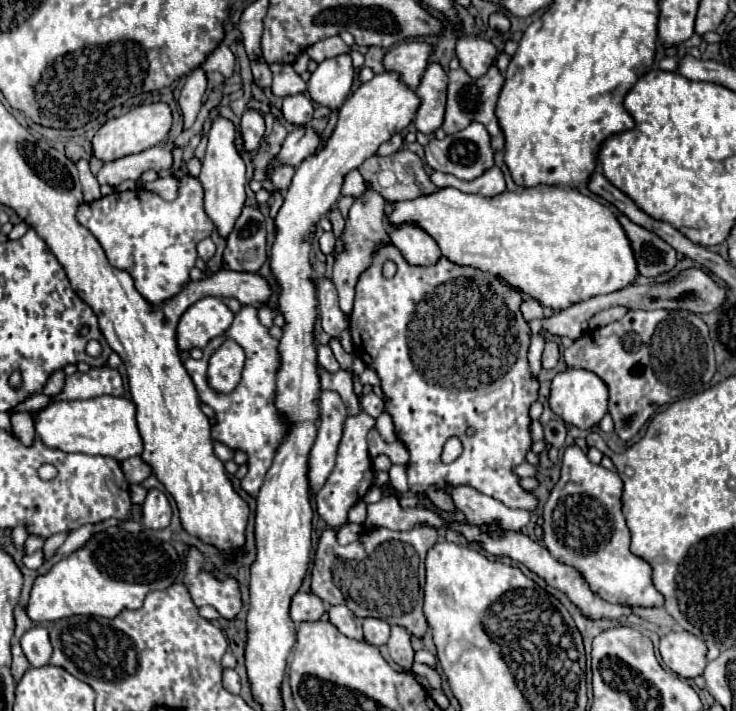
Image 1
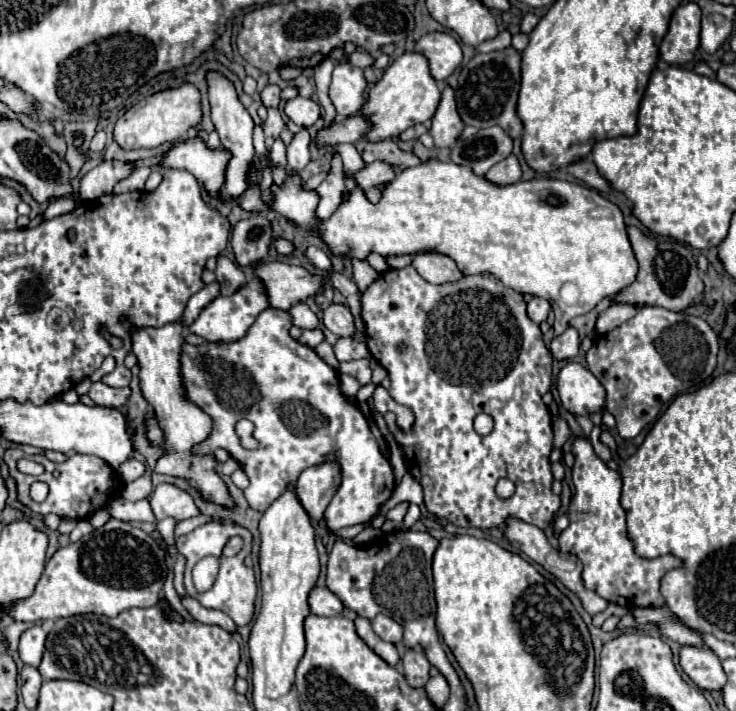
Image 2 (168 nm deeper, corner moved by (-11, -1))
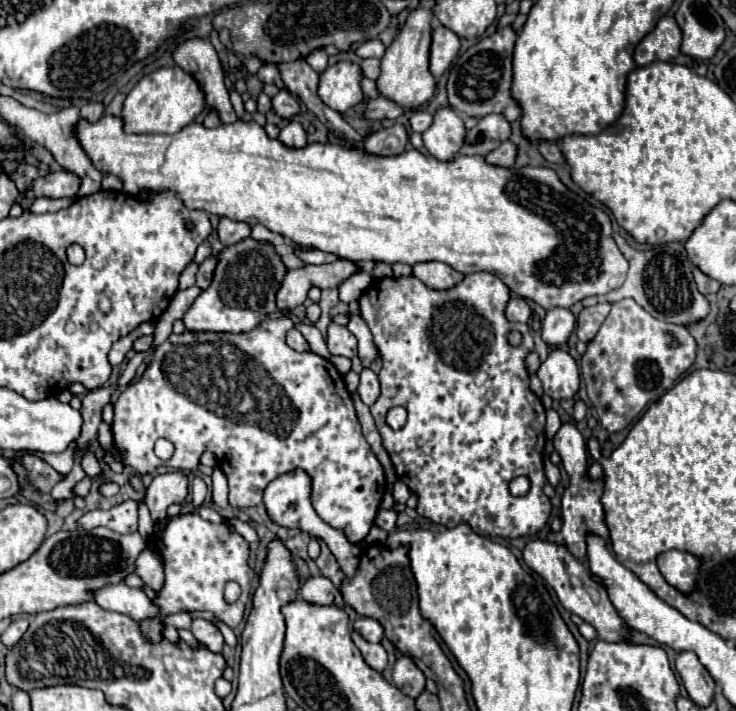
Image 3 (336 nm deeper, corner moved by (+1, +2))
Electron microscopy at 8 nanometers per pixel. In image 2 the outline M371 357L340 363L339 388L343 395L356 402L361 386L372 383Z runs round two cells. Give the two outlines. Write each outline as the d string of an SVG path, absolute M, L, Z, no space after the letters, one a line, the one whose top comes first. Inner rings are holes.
M371 357L361 358L360 360L351 360L350 362L340 363L340 371L342 374L348 374L352 376L355 380L360 383L361 386L366 386L372 383L372 373L370 363Z
M339 374L339 388L343 395L347 395L348 399L356 402L356 395L360 390L360 383L358 383L355 378L348 376L348 374Z

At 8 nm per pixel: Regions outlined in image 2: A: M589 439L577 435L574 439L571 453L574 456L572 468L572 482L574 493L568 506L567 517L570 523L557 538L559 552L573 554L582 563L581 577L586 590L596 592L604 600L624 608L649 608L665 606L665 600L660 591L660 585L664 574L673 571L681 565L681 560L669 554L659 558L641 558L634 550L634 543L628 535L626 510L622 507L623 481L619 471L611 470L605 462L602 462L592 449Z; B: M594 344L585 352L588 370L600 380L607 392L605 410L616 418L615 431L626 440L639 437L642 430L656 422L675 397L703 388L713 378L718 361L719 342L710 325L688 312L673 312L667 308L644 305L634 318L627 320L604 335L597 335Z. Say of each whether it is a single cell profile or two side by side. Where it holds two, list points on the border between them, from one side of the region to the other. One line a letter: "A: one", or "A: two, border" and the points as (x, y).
A: one
B: one

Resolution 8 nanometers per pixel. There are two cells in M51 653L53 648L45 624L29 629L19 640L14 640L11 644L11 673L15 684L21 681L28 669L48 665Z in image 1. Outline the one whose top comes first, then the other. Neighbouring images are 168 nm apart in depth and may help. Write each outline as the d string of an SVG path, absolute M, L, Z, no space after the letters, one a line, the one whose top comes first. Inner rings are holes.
M38 625L25 632L19 638L20 647L31 668L40 668L49 664L50 654L53 653L50 645L47 625Z
M14 640L12 642L11 654L11 673L16 684L21 681L21 678L25 675L25 672L28 672L28 669L31 668L31 664L29 664L29 661L26 660L26 657L22 652L19 640Z

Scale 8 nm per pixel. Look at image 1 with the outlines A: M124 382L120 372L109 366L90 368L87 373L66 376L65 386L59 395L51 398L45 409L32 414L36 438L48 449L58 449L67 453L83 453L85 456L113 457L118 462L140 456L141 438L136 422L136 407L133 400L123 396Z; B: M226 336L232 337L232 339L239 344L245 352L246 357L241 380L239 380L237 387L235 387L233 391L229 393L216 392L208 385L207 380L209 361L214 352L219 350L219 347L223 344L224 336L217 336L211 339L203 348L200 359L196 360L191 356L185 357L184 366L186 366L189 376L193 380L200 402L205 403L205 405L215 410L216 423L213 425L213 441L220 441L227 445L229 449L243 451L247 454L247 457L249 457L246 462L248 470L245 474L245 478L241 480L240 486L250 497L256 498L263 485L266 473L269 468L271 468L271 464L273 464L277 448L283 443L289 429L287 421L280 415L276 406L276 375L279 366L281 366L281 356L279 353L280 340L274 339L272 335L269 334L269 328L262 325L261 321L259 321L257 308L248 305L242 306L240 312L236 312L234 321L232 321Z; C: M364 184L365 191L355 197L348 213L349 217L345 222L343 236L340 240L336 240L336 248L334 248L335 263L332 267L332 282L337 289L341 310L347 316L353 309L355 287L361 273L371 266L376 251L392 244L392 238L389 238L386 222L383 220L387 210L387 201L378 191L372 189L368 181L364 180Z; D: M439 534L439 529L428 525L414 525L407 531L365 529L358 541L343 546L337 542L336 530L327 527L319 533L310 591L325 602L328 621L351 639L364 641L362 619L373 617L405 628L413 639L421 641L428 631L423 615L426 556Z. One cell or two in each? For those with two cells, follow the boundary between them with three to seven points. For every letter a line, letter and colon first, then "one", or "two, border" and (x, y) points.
A: two, border (122, 396), (103, 394), (86, 399), (52, 401)
B: one
C: one
D: two, border (327, 607), (332, 604), (344, 604), (361, 619)

